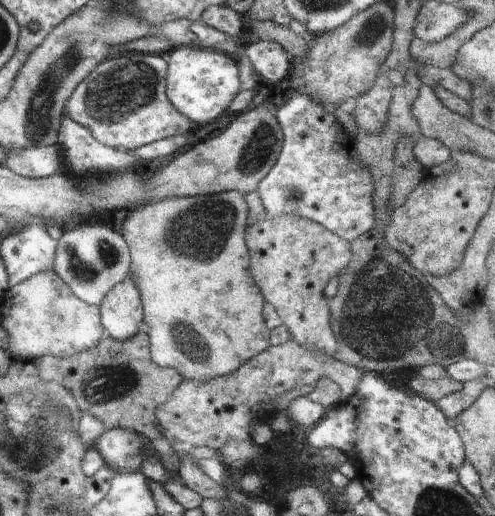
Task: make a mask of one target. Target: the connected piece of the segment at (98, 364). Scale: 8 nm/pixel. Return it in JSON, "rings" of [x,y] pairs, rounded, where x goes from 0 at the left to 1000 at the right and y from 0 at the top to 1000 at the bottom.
{"rings":[[[291,636],[253,661],[210,649],[182,678],[137,694],[85,688],[71,694],[67,703],[79,713],[79,727],[89,738],[117,742],[139,756],[164,798],[202,814],[210,833],[230,828],[267,831],[305,855],[311,876],[327,890],[327,903],[343,921],[356,921],[364,886],[329,847],[313,810],[313,795],[372,733],[356,715],[319,709],[305,696]]]}

